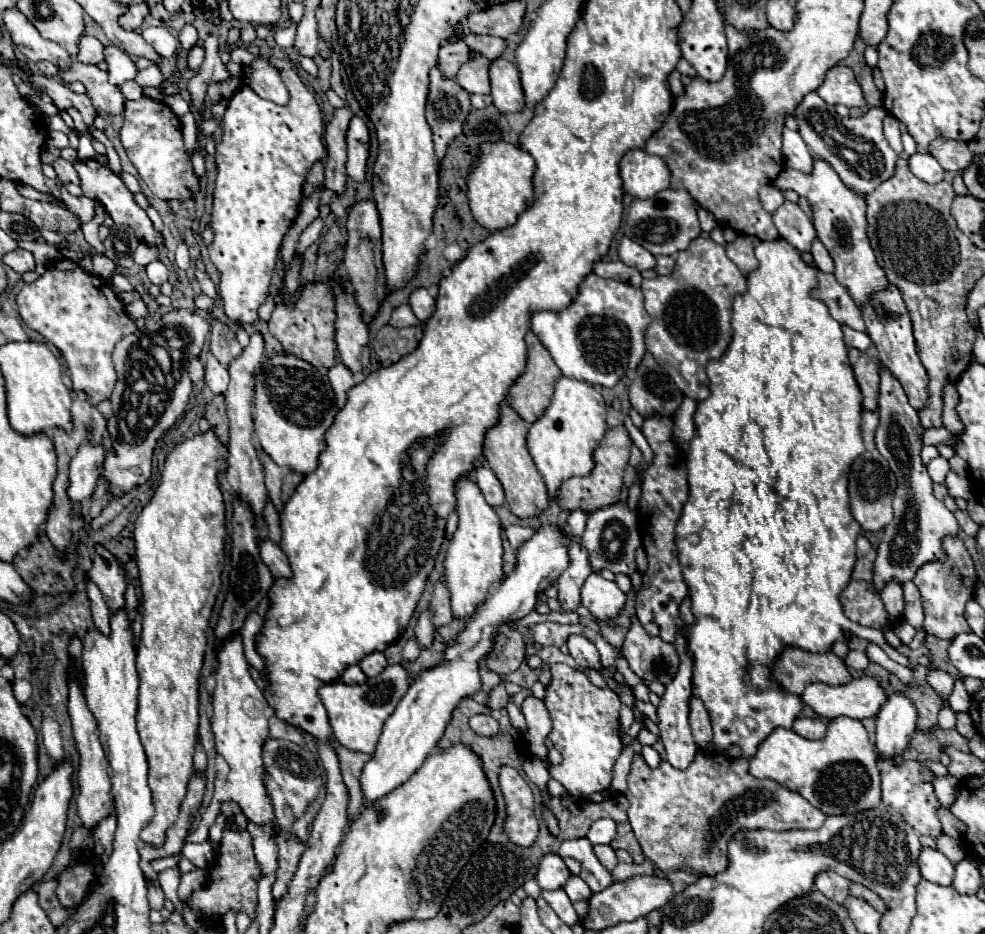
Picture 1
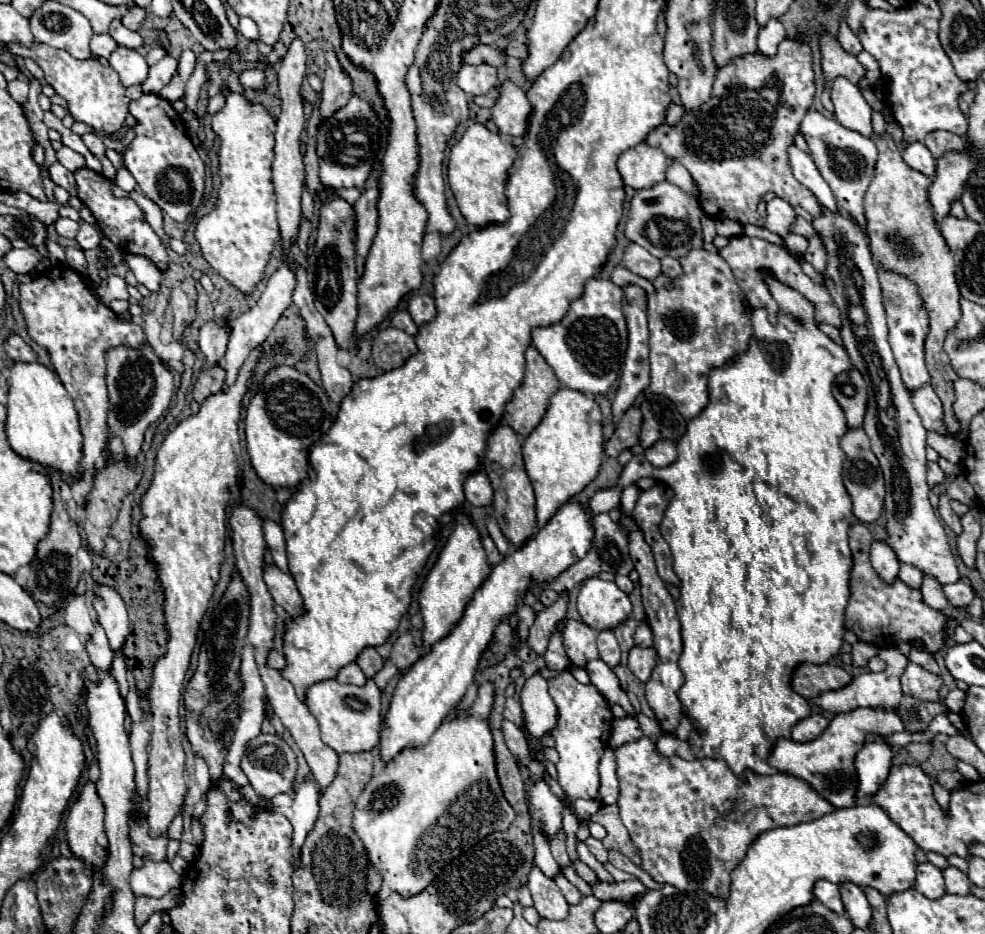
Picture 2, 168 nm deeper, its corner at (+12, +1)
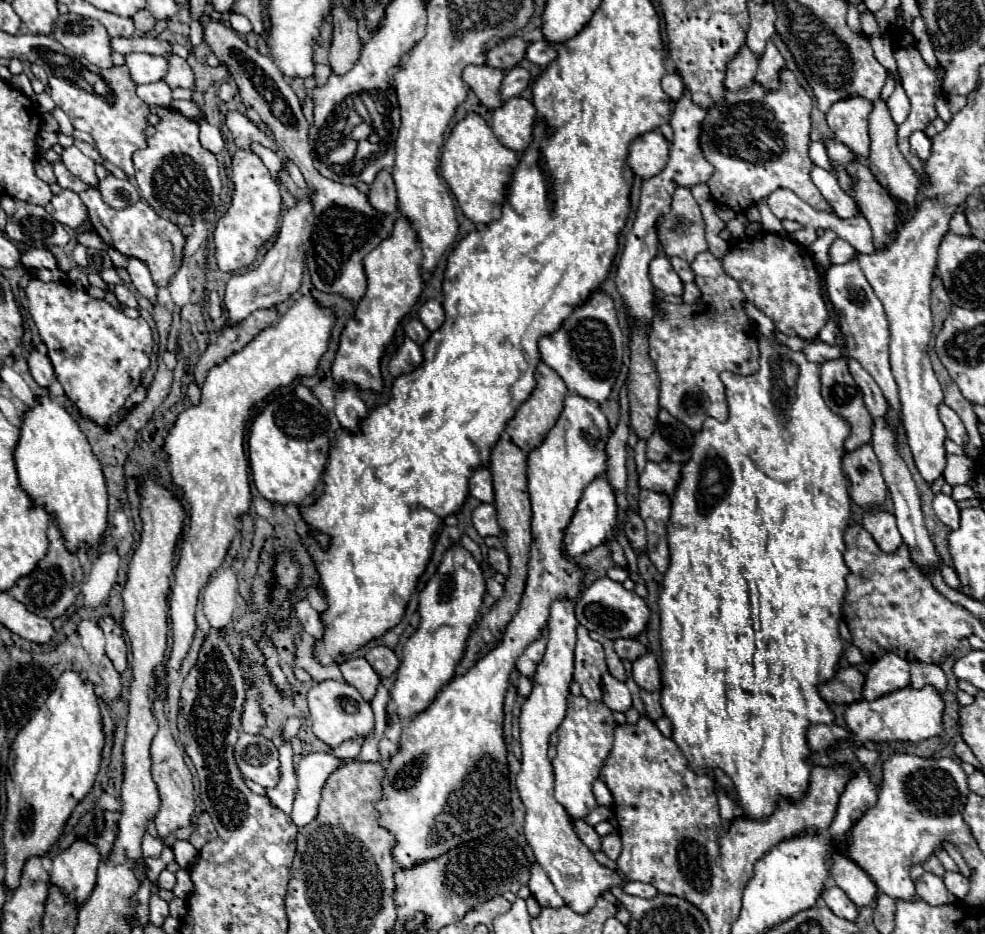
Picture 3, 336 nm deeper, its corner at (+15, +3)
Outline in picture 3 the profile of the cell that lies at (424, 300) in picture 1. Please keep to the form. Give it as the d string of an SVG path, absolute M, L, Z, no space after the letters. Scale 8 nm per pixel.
M430 299L430 301L426 301L426 303L420 307L418 317L420 317L420 321L422 321L430 331L436 331L436 329L442 327L442 323L444 323L444 307L442 307L440 301Z

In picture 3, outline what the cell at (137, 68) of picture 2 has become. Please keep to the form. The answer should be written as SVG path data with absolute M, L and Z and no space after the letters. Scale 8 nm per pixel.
M130 53L130 55L126 55L126 67L130 69L132 79L138 85L160 81L168 73L168 61L160 55L148 55L148 53Z

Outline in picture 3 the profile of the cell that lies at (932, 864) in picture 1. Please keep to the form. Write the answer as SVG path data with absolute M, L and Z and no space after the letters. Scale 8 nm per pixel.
M924 873L918 881L916 881L916 895L926 901L928 905L946 905L950 903L948 897L948 889L944 885L944 881L932 873Z

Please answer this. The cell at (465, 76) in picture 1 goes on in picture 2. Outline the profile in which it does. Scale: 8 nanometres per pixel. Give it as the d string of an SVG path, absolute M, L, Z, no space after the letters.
M461 65L457 73L457 85L469 95L485 95L499 83L497 71L491 65Z

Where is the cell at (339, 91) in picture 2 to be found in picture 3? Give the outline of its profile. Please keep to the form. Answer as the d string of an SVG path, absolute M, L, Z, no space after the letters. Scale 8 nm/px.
M342 7L332 9L334 37L330 47L330 67L336 75L344 75L358 61L362 41L358 35L358 21Z

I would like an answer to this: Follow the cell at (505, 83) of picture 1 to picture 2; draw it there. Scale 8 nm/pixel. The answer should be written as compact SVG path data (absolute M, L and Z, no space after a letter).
M511 81L499 85L499 99L493 105L493 121L505 135L523 135L527 129L527 117L531 105L521 87Z

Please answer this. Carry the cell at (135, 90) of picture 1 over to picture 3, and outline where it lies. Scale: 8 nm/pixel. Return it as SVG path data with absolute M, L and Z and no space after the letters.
M156 81L156 83L148 83L148 85L138 85L136 93L148 105L170 107L170 103L172 103L172 89L164 81Z

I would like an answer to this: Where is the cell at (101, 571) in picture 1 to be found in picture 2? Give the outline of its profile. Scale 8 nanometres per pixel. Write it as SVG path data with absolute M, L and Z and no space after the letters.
M99 585L97 593L93 595L93 607L97 611L101 627L107 633L111 649L121 649L125 637L129 635L129 617L121 595L109 585Z

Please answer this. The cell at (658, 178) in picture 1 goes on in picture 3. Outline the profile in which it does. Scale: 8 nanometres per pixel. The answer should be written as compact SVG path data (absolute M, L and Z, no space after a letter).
M658 131L644 133L642 137L632 141L628 165L642 179L654 177L656 173L660 173L664 169L664 165L668 161L668 149L670 149L670 145L662 133L658 133Z

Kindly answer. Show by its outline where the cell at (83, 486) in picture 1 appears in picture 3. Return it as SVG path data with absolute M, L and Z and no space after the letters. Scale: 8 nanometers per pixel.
M32 279L26 287L26 297L30 315L48 347L48 357L66 397L82 415L108 427L112 417L124 407L128 395L140 385L142 371L150 365L154 347L150 325L142 317L126 317L104 299L92 299L70 281L44 283Z

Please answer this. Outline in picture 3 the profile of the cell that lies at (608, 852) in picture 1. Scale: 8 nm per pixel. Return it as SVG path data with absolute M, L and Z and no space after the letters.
M576 819L574 827L576 827L576 833L580 835L580 839L584 841L584 845L590 851L600 851L600 835L594 831L592 825L588 825L584 819Z

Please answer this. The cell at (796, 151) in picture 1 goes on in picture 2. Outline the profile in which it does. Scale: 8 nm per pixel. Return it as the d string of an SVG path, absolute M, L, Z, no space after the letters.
M791 145L791 147L787 147L787 159L789 159L789 165L791 165L791 171L793 171L795 179L801 185L805 185L807 189L811 189L821 205L825 205L827 209L835 211L837 209L837 201L835 201L829 185L821 177L819 169L811 161L809 153L805 153L805 151L797 149L795 145Z

